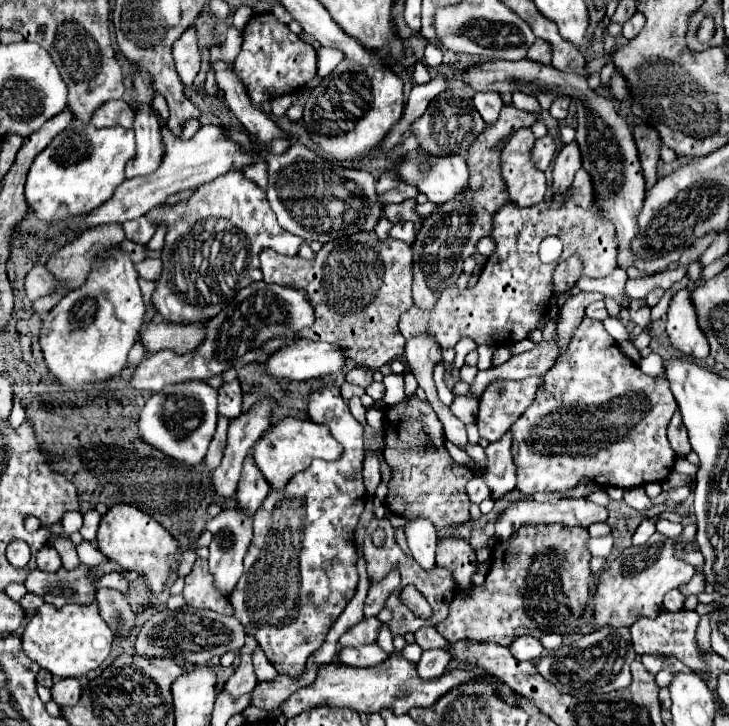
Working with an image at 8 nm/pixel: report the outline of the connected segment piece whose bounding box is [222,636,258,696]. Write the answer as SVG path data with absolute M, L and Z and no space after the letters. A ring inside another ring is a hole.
M246 636L246 644L244 644L242 654L240 654L242 664L240 664L238 670L230 676L230 680L224 684L224 690L222 690L222 692L228 692L228 694L232 694L232 696L242 696L242 694L254 690L254 686L258 684L258 678L256 678L256 674L254 674L254 670L252 670L252 652L254 652L256 646L258 646L258 644L254 642L254 638Z

